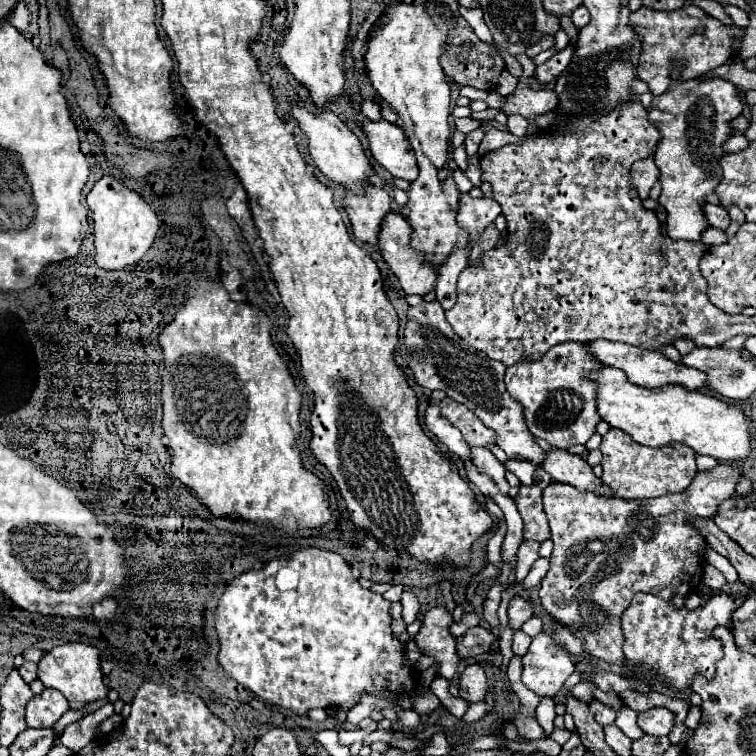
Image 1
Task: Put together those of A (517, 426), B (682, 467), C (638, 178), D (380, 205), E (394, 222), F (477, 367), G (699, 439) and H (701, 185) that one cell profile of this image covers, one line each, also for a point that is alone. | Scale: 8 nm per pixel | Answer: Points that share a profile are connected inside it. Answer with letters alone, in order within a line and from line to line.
A F
B
C
D
E
G
H

